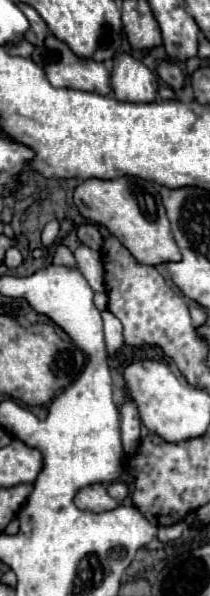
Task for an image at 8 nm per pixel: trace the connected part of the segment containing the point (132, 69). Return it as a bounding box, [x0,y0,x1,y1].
[111,54,159,102]

